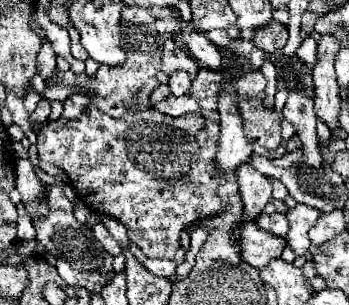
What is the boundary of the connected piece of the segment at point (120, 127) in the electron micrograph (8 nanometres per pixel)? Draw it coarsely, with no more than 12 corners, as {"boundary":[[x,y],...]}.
{"boundary":[[86,95],[38,131],[94,213],[146,257],[180,233],[218,197],[218,123],[112,119]]}

